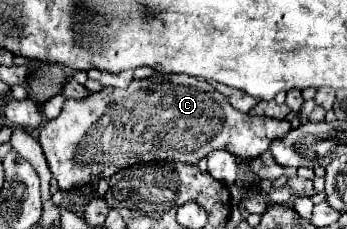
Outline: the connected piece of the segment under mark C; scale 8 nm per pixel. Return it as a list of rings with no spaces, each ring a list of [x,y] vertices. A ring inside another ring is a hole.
[[[155,74],[145,80],[133,80],[129,88],[103,88],[89,94],[83,100],[65,100],[61,114],[49,120],[39,132],[39,144],[43,146],[47,164],[59,182],[61,190],[87,186],[99,178],[111,178],[121,168],[151,162],[151,160],[175,160],[197,164],[213,150],[227,150],[237,158],[249,160],[269,150],[269,144],[281,140],[289,130],[287,120],[251,118],[235,110],[229,100],[219,94],[207,80],[187,74]]]

